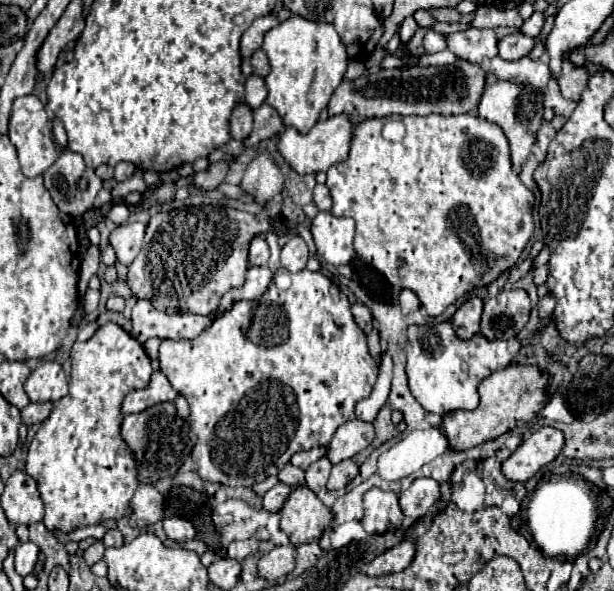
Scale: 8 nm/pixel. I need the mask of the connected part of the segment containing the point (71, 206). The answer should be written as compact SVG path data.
M63 151L43 173L43 179L59 211L73 217L81 217L89 211L101 189L101 179L85 165L81 155L73 151Z

